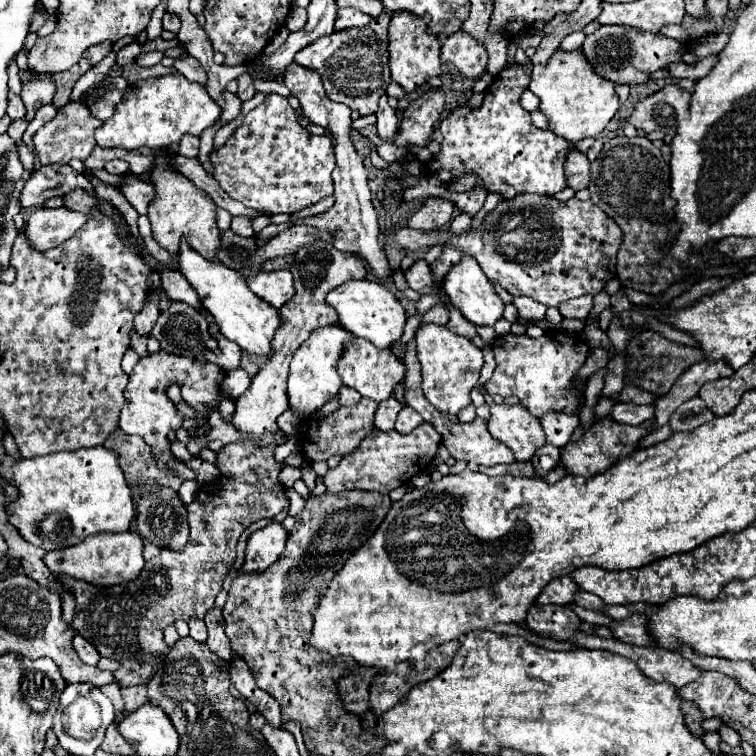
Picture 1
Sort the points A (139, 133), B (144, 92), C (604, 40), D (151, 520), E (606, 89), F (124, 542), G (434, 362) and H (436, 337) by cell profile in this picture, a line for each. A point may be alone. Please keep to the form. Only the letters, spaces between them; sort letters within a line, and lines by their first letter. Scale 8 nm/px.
A B
C
D
E
F
G H

